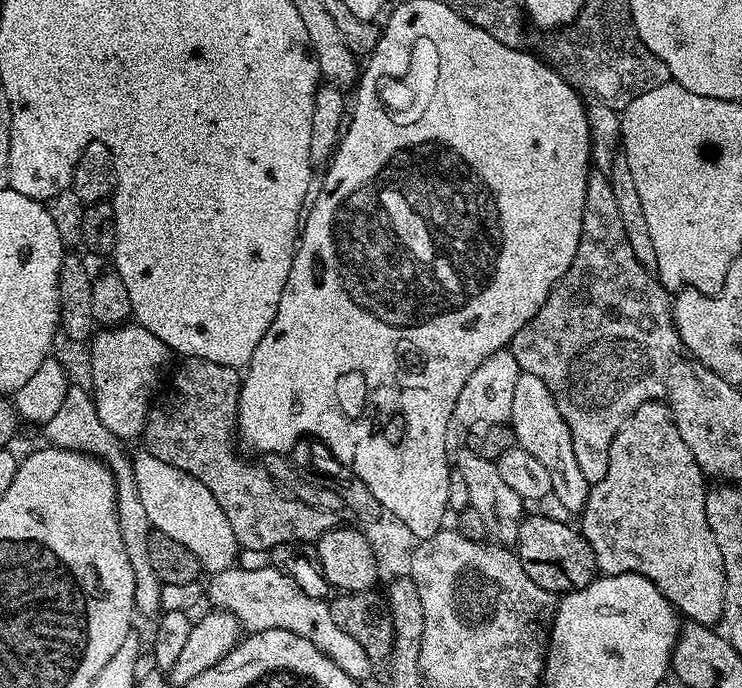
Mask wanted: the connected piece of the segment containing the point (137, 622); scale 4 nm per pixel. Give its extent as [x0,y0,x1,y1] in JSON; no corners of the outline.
[42,387,166,654]

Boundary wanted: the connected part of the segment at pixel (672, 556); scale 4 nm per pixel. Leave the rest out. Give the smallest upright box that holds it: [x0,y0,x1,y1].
[578,418,726,625]

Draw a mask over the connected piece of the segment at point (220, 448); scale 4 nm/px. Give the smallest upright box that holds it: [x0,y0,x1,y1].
[143,356,337,553]

